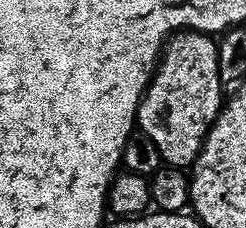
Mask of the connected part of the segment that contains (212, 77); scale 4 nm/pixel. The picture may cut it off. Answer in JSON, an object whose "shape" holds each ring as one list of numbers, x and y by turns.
{"shape":[[182,31,173,34,165,42,165,48,161,60,157,62,156,70,141,96,141,102,137,108,136,128,159,147,159,155,166,165,178,167,192,166,194,159,205,142,210,127,215,123,223,104,223,86,219,79,219,63,217,62,217,41,208,33,194,33]]}

